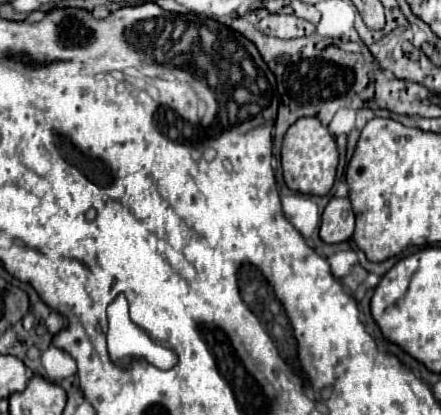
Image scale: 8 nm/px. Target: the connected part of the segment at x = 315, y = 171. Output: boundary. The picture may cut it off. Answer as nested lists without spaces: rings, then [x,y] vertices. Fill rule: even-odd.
[[[299,118],[283,138],[281,146],[281,168],[287,188],[293,192],[309,194],[309,196],[325,196],[335,180],[335,170],[339,162],[339,152],[335,138],[317,118]]]

